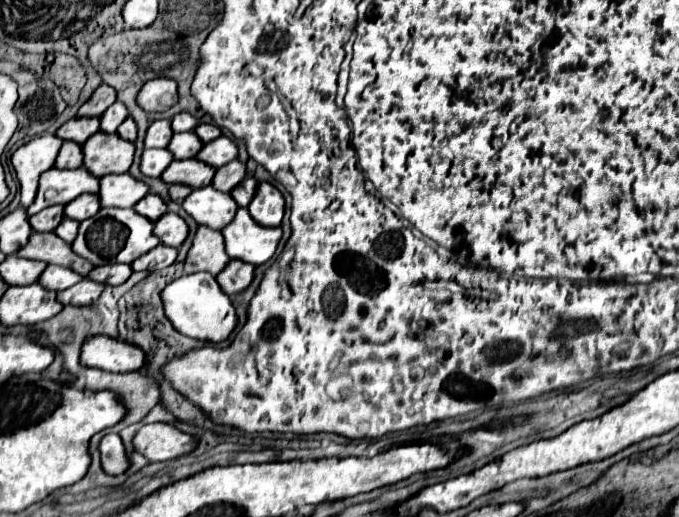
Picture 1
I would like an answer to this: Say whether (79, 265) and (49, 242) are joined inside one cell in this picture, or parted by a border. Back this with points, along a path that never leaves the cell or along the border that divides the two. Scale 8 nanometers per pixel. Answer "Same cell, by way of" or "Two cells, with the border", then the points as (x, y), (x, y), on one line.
Same cell, by way of (78, 263)

